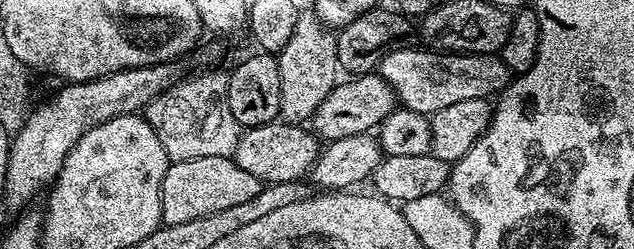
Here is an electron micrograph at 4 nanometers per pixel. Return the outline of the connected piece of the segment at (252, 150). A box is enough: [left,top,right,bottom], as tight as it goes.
[231,119,322,183]

